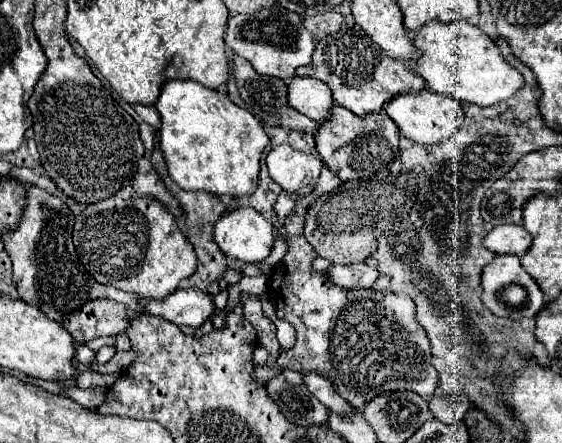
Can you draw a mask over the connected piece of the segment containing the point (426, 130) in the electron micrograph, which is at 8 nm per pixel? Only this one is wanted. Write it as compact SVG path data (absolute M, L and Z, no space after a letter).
M421 90L415 94L399 94L385 104L385 114L399 126L401 134L419 144L437 144L449 136L453 136L465 120L461 104L451 96L439 96L431 90Z

